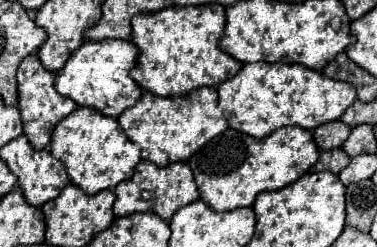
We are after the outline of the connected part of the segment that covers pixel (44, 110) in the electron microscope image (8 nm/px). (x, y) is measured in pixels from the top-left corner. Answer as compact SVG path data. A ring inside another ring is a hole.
M37 55L25 57L17 69L17 93L19 93L17 107L19 107L19 113L23 119L23 133L27 135L33 149L45 149L51 141L51 133L53 133L57 121L67 117L77 107L77 105L73 105L73 101L69 101L67 97L61 97L55 91L53 81L55 81L55 73L49 73L47 69L43 69Z

